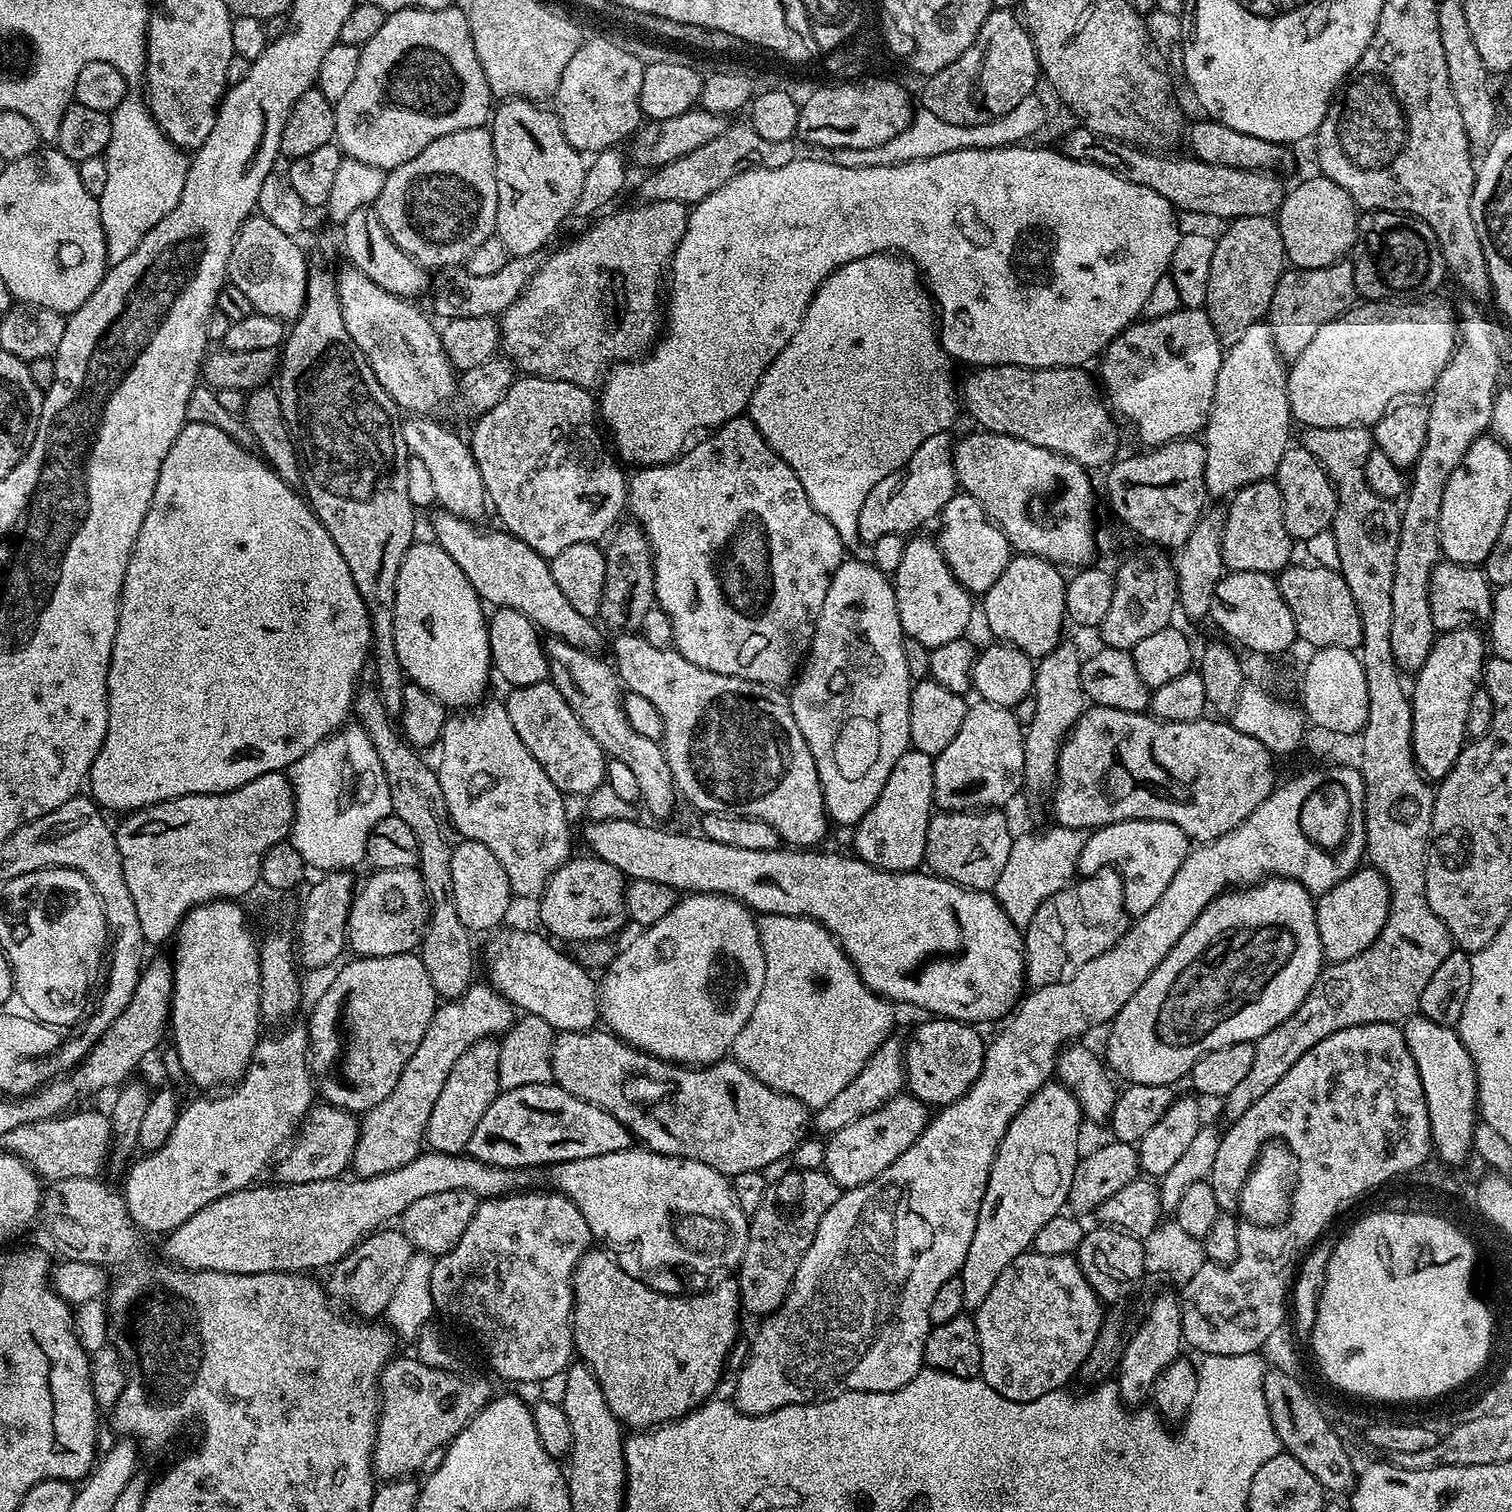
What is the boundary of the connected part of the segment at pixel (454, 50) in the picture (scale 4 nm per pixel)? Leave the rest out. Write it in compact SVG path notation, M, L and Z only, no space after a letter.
M459 6L439 8L438 10L407 8L406 10L387 13L382 22L382 30L378 30L378 34L374 34L374 38L370 38L370 42L366 42L360 48L358 70L354 82L346 89L346 94L342 94L342 98L335 101L334 107L336 110L335 143L341 153L349 160L366 162L366 166L374 166L385 170L402 166L402 162L410 162L410 158L418 158L418 154L422 154L422 150L426 150L426 146L430 146L430 142L434 142L446 134L454 134L458 130L485 127L494 111L494 97L490 86L486 82L486 74L482 74L478 54L474 54L474 42L470 38L470 26L465 9L463 7L459 8Z

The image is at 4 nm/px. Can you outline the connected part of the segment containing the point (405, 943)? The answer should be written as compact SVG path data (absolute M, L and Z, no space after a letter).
M407 868L406 870L376 870L371 873L373 876L365 882L364 885L359 885L358 891L353 895L352 905L348 911L348 922L346 925L346 944L349 949L353 948L357 957L361 956L389 956L390 954L402 954L403 952L416 952L420 947L420 940L424 937L424 931L428 925L428 895L426 888L422 882L419 871L416 868Z

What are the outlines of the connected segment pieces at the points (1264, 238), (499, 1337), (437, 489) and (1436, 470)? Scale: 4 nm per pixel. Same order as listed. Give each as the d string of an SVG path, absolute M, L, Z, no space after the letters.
M1243 216L1231 221L1224 233L1215 237L1216 245L1210 263L1209 280L1206 282L1205 302L1203 307L1208 313L1214 330L1221 341L1230 346L1250 330L1250 326L1261 323L1267 317L1270 298L1281 276L1286 271L1286 257L1282 246L1282 234L1272 216Z
M513 1190L502 1196L484 1198L474 1210L470 1224L458 1239L458 1244L448 1253L435 1257L433 1274L430 1277L430 1294L433 1295L433 1306L437 1313L445 1312L452 1320L457 1320L474 1339L480 1343L488 1364L504 1380L513 1380L516 1384L536 1384L539 1380L552 1380L559 1377L573 1363L572 1346L572 1276L576 1273L576 1263L584 1253L593 1247L594 1237L590 1226L586 1226L586 1218L576 1206L559 1191L528 1192L532 1190Z
M412 414L402 423L402 434L409 453L422 462L431 475L436 504L445 512L453 512L464 520L479 521L486 508L486 493L482 474L472 457L472 450L467 439L456 432L443 428L438 421L424 414Z
M1467 303L1458 308L1456 348L1430 393L1432 404L1427 405L1426 446L1422 446L1422 454L1411 469L1400 514L1394 590L1390 590L1390 603L1394 609L1394 619L1390 621L1390 646L1394 649L1394 662L1404 674L1420 671L1438 635L1428 591L1432 571L1442 560L1438 530L1438 518L1442 518L1442 493L1446 491L1446 482L1450 482L1450 474L1454 474L1462 458L1466 458L1466 450L1489 431L1501 383L1500 348L1496 345L1492 324L1480 313L1479 303Z

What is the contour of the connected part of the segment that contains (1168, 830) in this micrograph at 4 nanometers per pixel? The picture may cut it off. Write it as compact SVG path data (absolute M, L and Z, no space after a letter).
M1123 820L1097 828L1085 839L1078 872L1081 877L1088 877L1094 876L1099 868L1115 868L1123 876L1127 912L1135 918L1146 914L1162 898L1166 886L1170 886L1170 878L1178 874L1178 866L1182 866L1189 851L1188 837L1170 822Z

